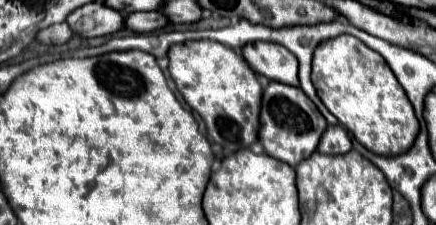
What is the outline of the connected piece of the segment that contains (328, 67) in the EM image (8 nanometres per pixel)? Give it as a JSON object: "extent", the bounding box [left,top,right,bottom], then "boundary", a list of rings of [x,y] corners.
{"extent":[313,35,419,155],"boundary":[[[339,35],[317,47],[313,55],[313,85],[325,107],[365,149],[377,155],[401,155],[413,145],[419,133],[413,105],[385,59],[357,37]]]}

